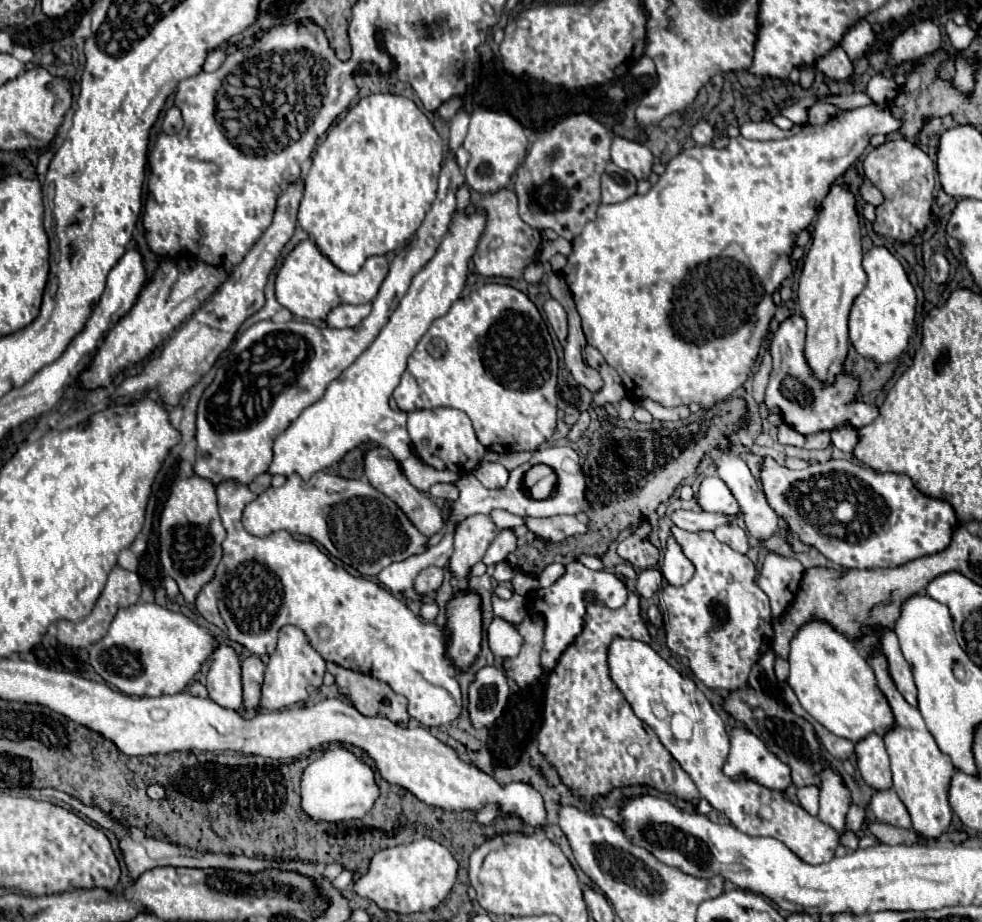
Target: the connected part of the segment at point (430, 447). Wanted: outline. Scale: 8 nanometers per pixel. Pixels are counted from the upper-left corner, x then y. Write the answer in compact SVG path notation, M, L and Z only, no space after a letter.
M436 407L436 409L418 409L408 413L408 435L412 439L416 455L430 467L438 471L452 471L458 475L470 473L486 453L486 447L476 439L472 429L472 421L464 411L450 409L450 407Z

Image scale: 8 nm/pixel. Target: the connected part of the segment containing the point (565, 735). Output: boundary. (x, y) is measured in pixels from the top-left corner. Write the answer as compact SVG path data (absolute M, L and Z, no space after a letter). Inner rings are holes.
M630 593L620 609L610 609L588 597L582 633L560 655L556 667L550 671L538 747L548 763L556 767L560 781L566 783L574 795L592 799L596 795L606 795L612 787L640 783L696 803L696 785L682 771L670 751L660 745L648 725L636 717L626 697L608 675L608 647L616 637L650 643L650 633L640 617L640 597ZM630 741L644 743L630 755Z

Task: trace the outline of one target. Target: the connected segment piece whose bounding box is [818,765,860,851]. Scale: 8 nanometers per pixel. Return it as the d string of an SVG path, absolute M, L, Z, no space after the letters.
M826 765L820 771L820 813L818 819L826 825L830 825L836 833L840 833L840 845L844 845L850 851L858 849L860 837L846 827L846 813L852 805L850 789L846 787L842 775Z

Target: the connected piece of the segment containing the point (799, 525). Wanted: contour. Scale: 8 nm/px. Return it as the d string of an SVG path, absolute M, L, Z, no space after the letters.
M766 457L762 467L762 485L768 505L788 523L788 529L800 537L802 543L816 547L836 565L844 569L876 569L876 567L898 567L906 561L938 553L950 543L952 531L958 521L954 509L946 501L938 501L922 495L906 475L884 473L878 475L866 465L850 461L830 459L826 463L810 465L802 471L790 471Z

